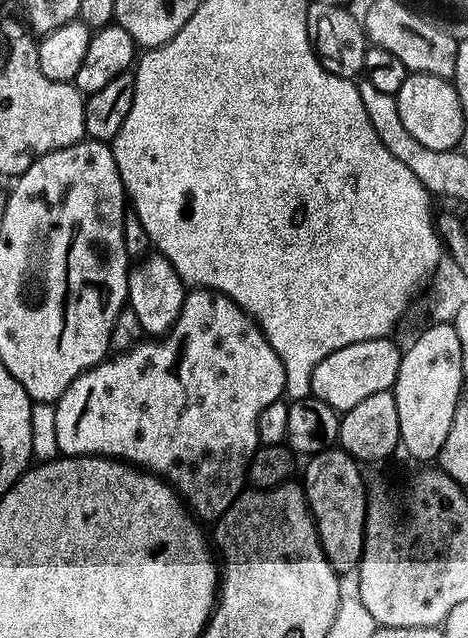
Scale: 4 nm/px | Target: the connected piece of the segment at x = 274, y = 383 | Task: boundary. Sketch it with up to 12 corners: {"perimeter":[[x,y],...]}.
{"perimeter":[[210,288],[54,404],[62,456],[162,477],[203,521],[286,391]]}

